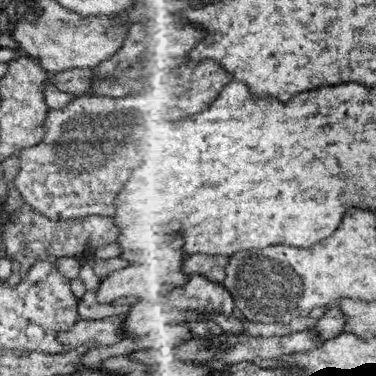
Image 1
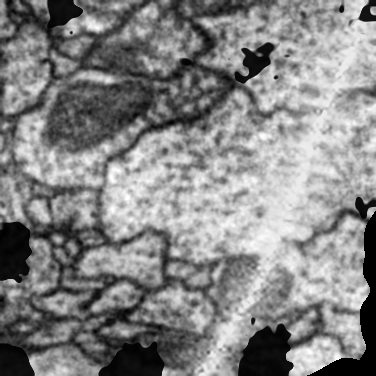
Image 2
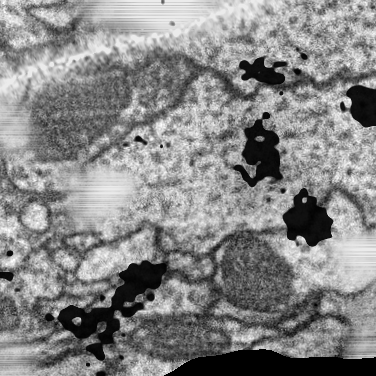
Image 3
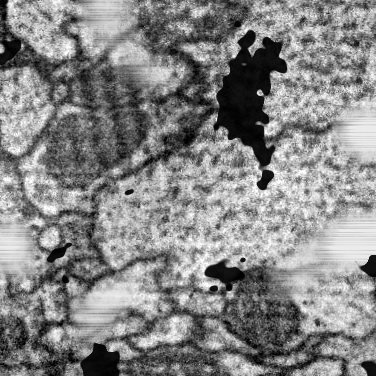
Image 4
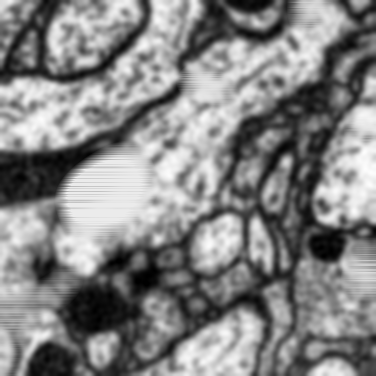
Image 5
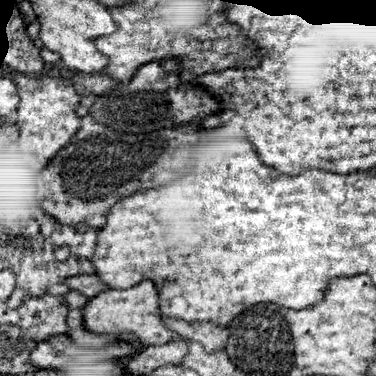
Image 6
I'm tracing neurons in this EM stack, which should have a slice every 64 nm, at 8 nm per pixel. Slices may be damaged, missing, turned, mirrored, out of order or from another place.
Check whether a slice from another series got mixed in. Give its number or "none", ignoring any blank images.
5

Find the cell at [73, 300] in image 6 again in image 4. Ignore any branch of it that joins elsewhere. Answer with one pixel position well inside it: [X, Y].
[74, 287]

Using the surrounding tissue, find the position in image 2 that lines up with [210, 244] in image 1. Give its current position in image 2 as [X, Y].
[202, 248]

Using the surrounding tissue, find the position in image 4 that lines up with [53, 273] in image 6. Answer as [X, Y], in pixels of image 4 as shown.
[40, 261]

